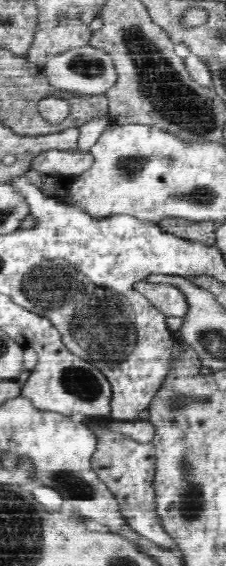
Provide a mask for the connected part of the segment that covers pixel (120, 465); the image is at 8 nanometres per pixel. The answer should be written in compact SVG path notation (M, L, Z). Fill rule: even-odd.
M81 417L80 423L87 424L95 432L99 441L96 450L92 455L92 468L99 476L99 479L107 486L117 501L121 514L128 520L129 525L136 529L141 536L148 537L160 547L176 547L178 541L165 532L164 523L162 523L160 513L158 513L158 501L154 486L156 473L156 451L152 443L139 443L131 438L125 437L125 434L119 434L117 431L102 428L97 423L91 421L92 418Z

